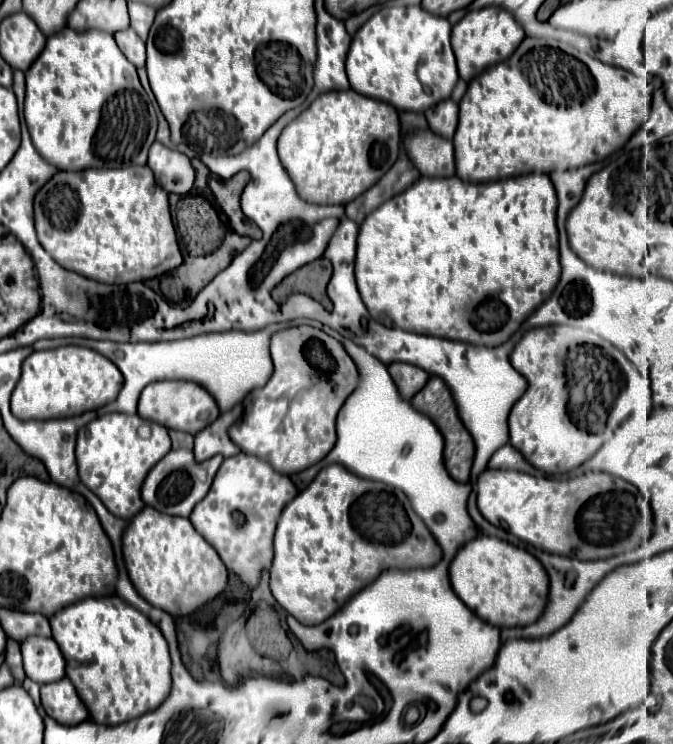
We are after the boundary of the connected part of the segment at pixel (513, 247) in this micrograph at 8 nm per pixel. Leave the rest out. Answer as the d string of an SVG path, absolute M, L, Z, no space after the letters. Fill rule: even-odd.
M528 173L520 177L488 181L488 183L468 183L458 177L436 177L418 179L400 195L384 201L376 211L372 211L358 233L358 253L356 253L356 283L360 295L364 295L364 305L370 315L386 325L400 327L404 331L438 335L448 339L458 339L466 343L478 343L484 347L496 347L510 339L510 335L522 325L522 321L540 307L552 293L560 279L560 249L558 249L558 229L556 229L556 191L546 173Z

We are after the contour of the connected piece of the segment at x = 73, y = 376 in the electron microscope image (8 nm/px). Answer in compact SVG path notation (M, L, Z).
M66 345L58 349L34 351L22 363L22 377L12 391L10 409L22 421L74 417L110 403L122 389L122 379L124 377L118 367L94 349Z

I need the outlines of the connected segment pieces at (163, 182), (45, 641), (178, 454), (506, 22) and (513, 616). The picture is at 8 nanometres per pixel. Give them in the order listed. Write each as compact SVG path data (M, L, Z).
M154 141L150 147L148 167L154 171L160 187L164 187L168 193L186 195L194 185L194 169L190 159L184 153L168 149L158 141Z
M26 637L20 643L26 677L44 685L64 677L64 655L50 637Z
M172 449L162 461L158 461L150 473L146 475L142 483L142 499L146 505L166 513L166 515L180 515L180 517L190 517L192 509L196 503L208 493L212 479L224 461L222 455L216 455L208 461L198 463L194 459L194 453L190 449Z
M484 7L478 11L470 11L464 19L460 19L452 29L452 47L458 63L458 73L464 81L474 79L474 75L480 75L486 67L494 63L502 63L502 59L510 57L518 43L524 39L522 25L502 7Z
M478 535L462 545L450 563L450 583L456 595L480 619L496 627L524 627L542 615L548 595L548 575L528 551L496 537Z

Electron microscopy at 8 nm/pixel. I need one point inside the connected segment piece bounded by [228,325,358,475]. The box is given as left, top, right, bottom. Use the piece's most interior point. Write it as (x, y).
(290, 423)

